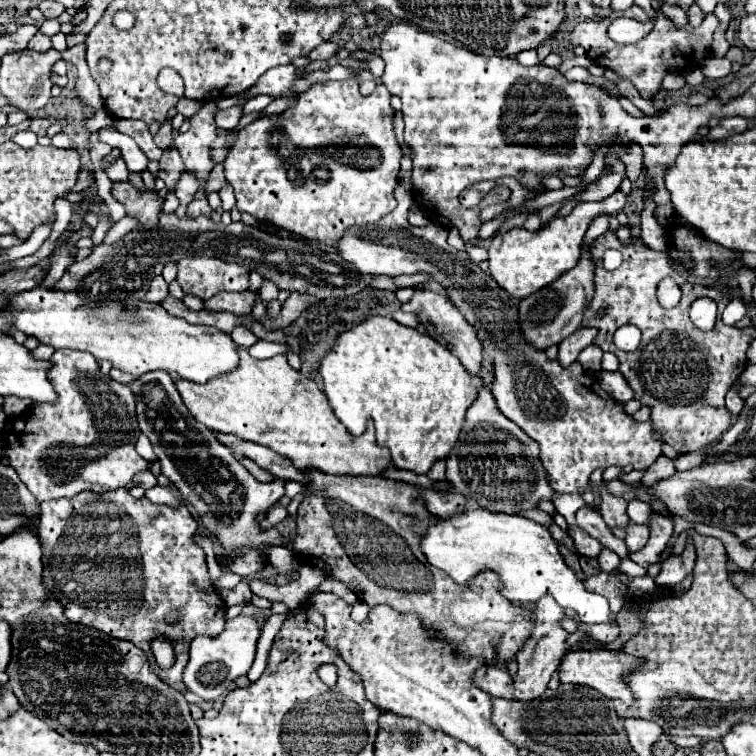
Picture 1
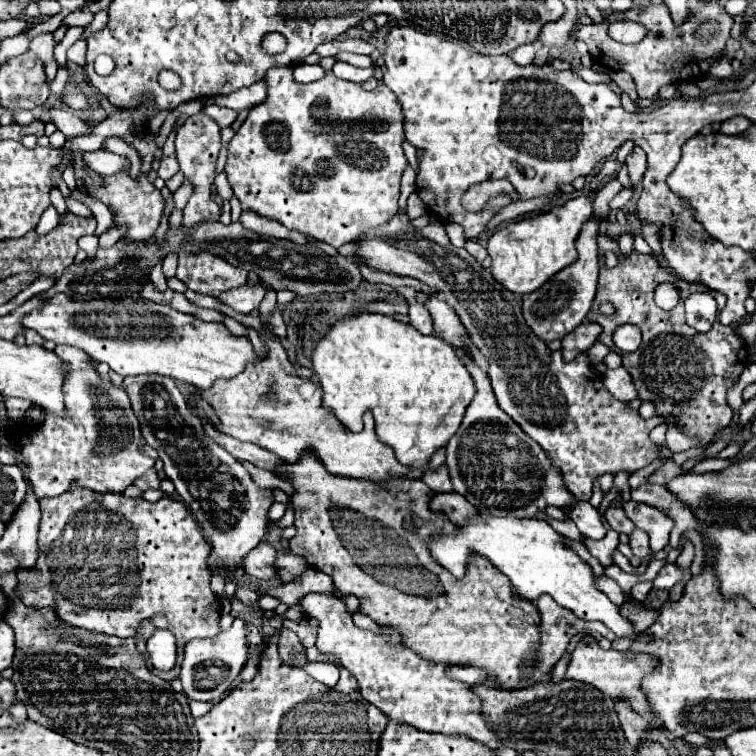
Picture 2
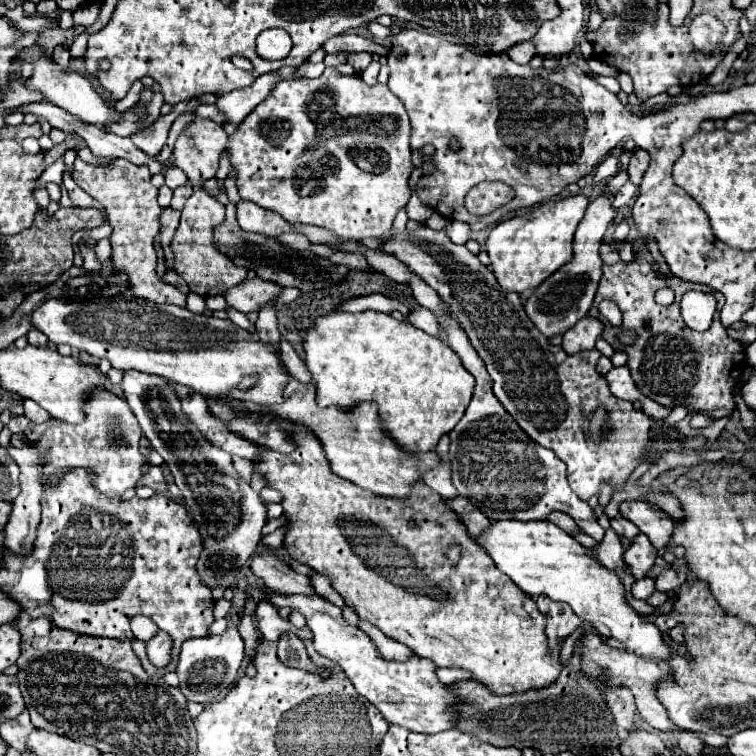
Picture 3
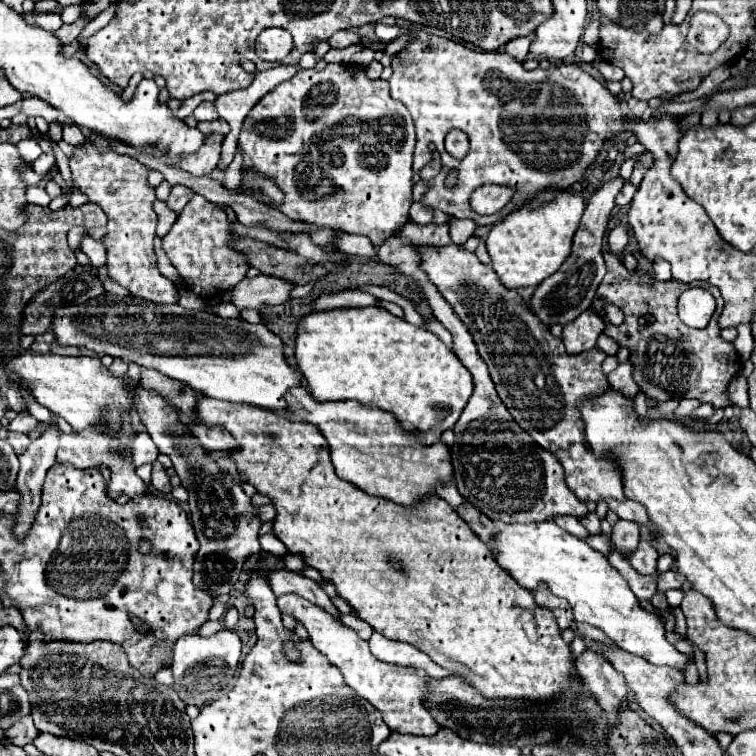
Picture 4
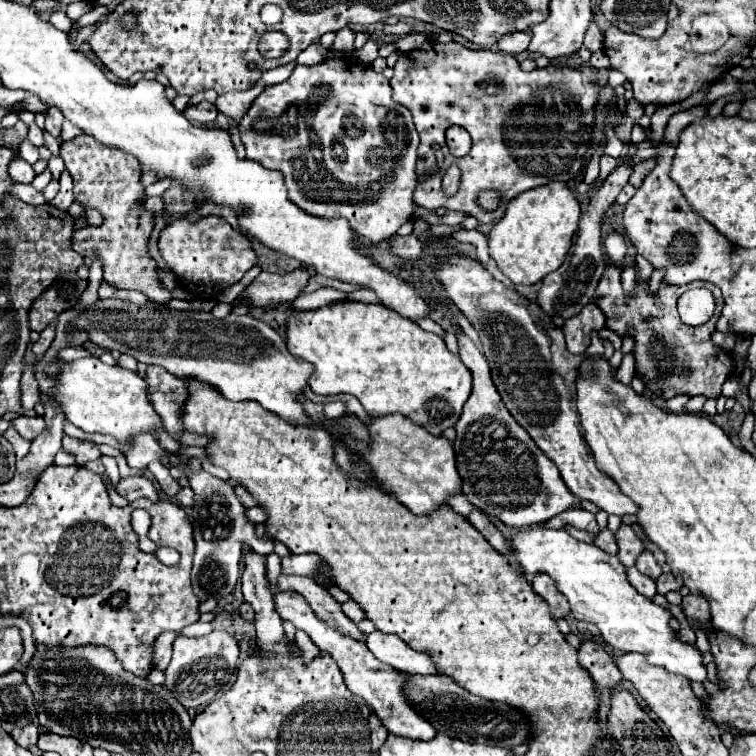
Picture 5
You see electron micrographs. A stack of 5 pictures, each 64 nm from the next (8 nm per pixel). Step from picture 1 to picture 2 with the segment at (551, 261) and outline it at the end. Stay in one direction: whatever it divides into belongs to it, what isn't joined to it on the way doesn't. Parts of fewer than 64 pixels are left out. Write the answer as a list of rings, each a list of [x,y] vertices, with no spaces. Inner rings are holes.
[[[622,188],[622,190],[616,194],[616,198],[610,202],[610,208],[612,208],[612,210],[620,210],[620,208],[632,198],[632,194],[634,194],[634,188]],[[578,196],[562,206],[552,206],[526,220],[514,220],[496,228],[488,238],[488,256],[492,258],[492,276],[510,292],[528,294],[538,290],[548,278],[576,260],[574,240],[580,234],[582,224],[592,214],[592,200]]]

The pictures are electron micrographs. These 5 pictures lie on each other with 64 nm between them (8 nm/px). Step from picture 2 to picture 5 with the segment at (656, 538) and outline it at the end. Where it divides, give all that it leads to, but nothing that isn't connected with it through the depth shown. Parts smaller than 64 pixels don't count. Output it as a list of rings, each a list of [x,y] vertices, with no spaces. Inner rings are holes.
[[[450,256],[446,262],[438,264],[436,276],[466,320],[476,328],[492,370],[494,386],[498,388],[508,412],[532,436],[536,446],[540,446],[540,450],[560,468],[570,492],[594,502],[604,512],[618,516],[636,514],[636,504],[618,490],[616,482],[596,468],[592,452],[582,438],[574,380],[586,354],[570,354],[562,328],[554,326],[552,318],[544,314],[536,302],[498,282],[480,262]]]

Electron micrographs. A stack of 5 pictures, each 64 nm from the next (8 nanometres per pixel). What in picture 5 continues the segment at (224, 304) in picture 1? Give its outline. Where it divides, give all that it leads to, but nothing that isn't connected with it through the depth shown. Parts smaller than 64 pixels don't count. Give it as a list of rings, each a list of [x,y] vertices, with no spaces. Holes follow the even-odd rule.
[[[296,268],[296,272],[286,274],[260,272],[260,276],[246,288],[246,294],[252,306],[278,306],[292,302],[298,294],[302,294],[310,278],[312,274],[304,268]]]

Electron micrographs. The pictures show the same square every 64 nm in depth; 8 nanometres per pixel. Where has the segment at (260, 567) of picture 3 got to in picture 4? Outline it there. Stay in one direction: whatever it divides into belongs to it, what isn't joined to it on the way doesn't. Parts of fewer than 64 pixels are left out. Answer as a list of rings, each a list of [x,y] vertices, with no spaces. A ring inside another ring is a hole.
[[[274,568],[268,574],[268,580],[270,580],[270,588],[274,588],[276,596],[282,596],[286,592],[294,592],[294,594],[300,594],[302,598],[308,598],[312,604],[318,604],[320,608],[330,610],[332,614],[340,616],[338,608],[332,604],[328,594],[314,580],[310,580],[310,578],[302,576],[302,574],[288,572],[284,568]]]

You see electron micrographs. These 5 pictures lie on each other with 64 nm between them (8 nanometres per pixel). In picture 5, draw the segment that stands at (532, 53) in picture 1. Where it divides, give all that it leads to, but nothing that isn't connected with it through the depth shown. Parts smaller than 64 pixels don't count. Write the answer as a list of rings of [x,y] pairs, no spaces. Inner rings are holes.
[[[508,32],[496,42],[496,48],[502,52],[508,52],[512,56],[518,56],[518,54],[526,52],[528,44],[530,44],[530,38],[526,32]]]

